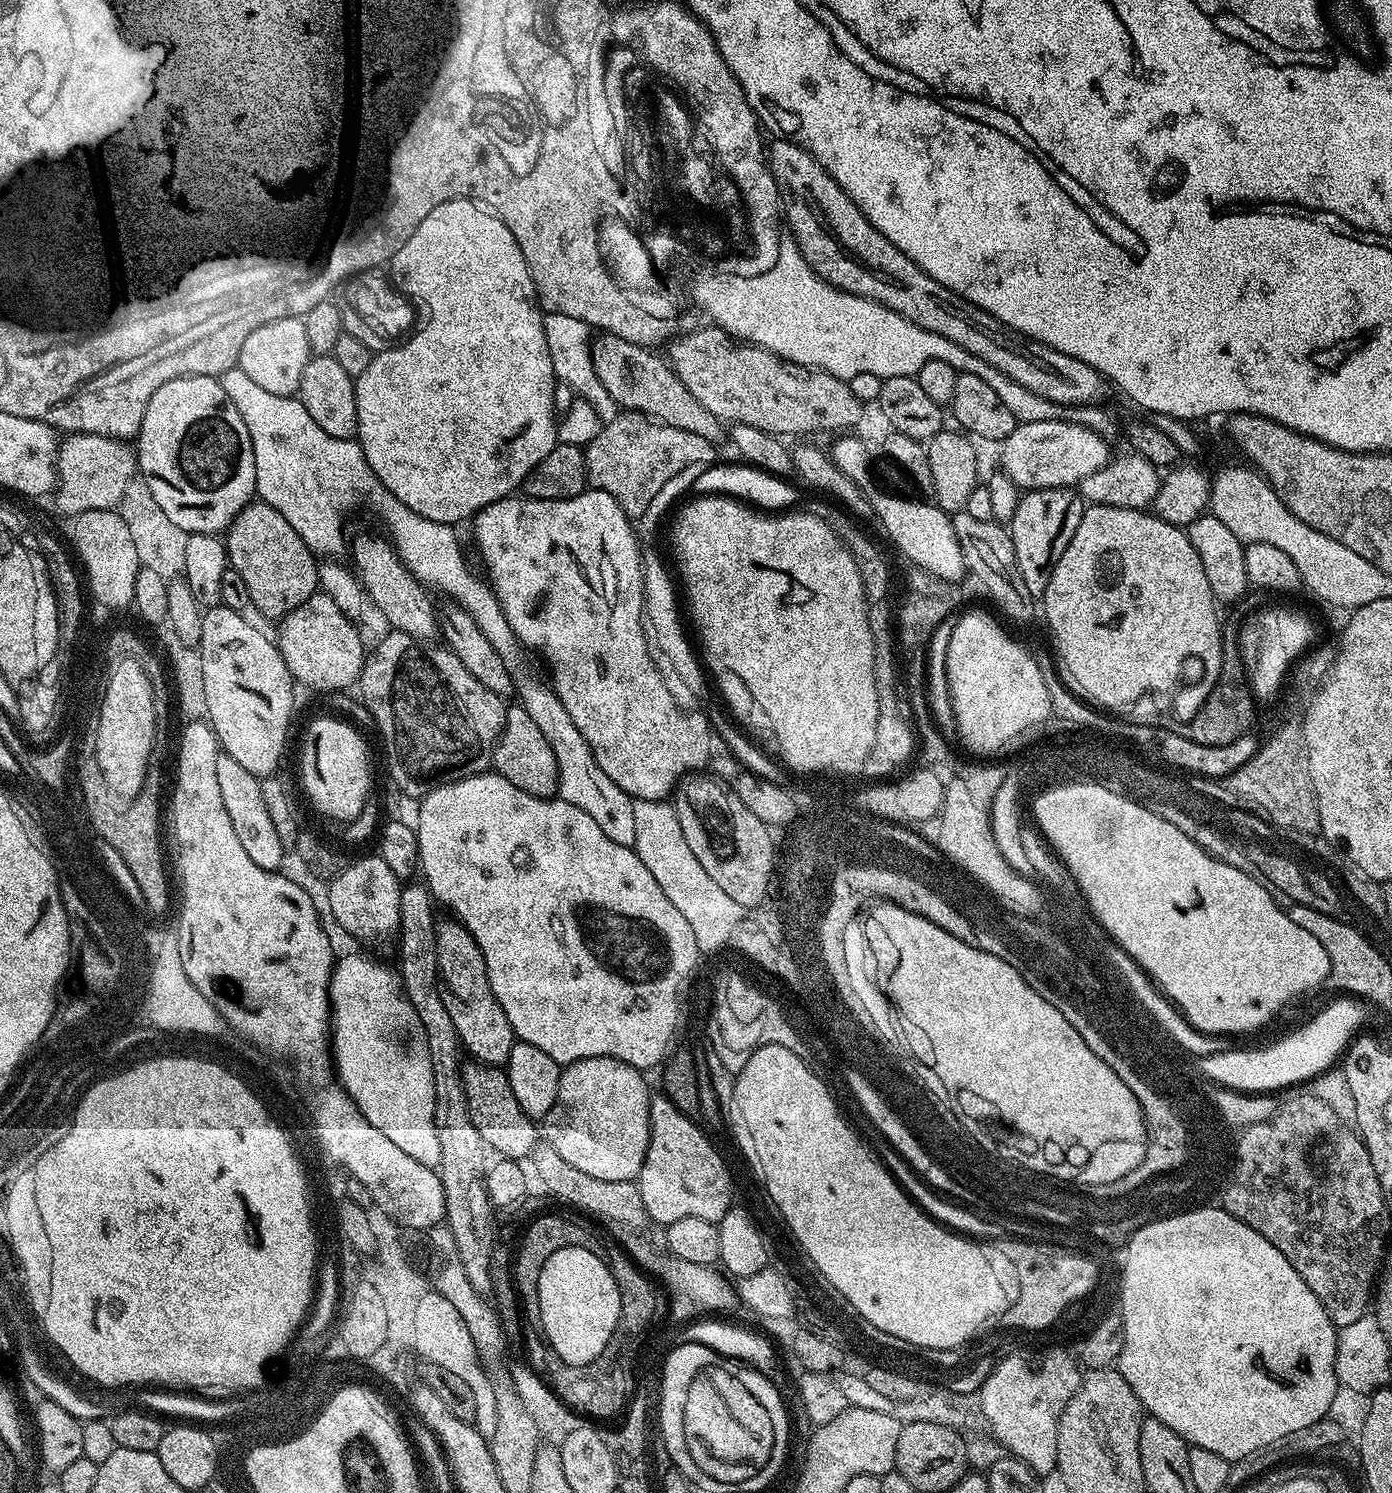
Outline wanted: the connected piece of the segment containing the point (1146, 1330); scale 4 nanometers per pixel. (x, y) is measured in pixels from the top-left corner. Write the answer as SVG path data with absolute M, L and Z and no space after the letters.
M1193 1208L1177 1211L1175 1216L1156 1220L1142 1226L1130 1239L1124 1252L1124 1273L1120 1276L1120 1309L1118 1315L1124 1322L1124 1345L1118 1361L1122 1378L1130 1382L1130 1390L1138 1398L1141 1409L1149 1417L1164 1423L1187 1441L1191 1447L1214 1450L1229 1462L1246 1458L1254 1450L1277 1441L1287 1433L1302 1426L1318 1422L1329 1415L1332 1399L1338 1387L1336 1379L1336 1333L1335 1324L1330 1322L1322 1302L1302 1282L1302 1274L1286 1262L1286 1254L1278 1246L1270 1246L1262 1234L1258 1234L1229 1212L1213 1208Z

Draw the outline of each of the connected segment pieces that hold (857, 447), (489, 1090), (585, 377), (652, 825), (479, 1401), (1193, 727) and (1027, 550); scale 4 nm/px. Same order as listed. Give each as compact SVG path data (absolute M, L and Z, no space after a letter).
M850 436L837 442L830 448L832 461L855 482L866 495L871 511L880 515L880 524L884 532L896 543L896 548L909 560L908 564L928 571L940 579L959 582L968 572L968 563L964 561L964 551L960 540L954 534L952 516L943 512L935 503L923 504L920 500L903 500L900 496L891 496L888 492L868 487L872 484L872 468L868 465L868 448L856 436Z
M468 1062L463 1065L460 1077L464 1083L464 1093L470 1118L474 1122L474 1130L482 1134L484 1143L489 1149L497 1157L505 1160L523 1161L531 1157L538 1143L538 1137L536 1137L538 1124L518 1106L514 1098L514 1090L510 1090L507 1071L500 1066Z
M549 312L544 315L543 332L546 334L557 379L563 385L569 386L581 399L590 402L601 423L608 423L619 416L619 404L602 385L602 380L598 378L596 367L593 364L594 336L589 325L576 318L567 317L566 314Z
M633 800L634 806L634 847L638 858L654 874L658 886L678 911L682 918L690 922L690 930L694 930L694 938L698 942L701 953L716 952L724 943L737 935L740 921L745 914L739 909L739 903L702 870L702 862L694 858L694 850L686 846L686 838L682 838L682 826L678 826L675 807L663 800Z
M425 1290L422 1298L419 1299L415 1316L415 1335L411 1347L416 1350L417 1357L425 1356L428 1364L437 1364L442 1370L450 1370L450 1374L462 1378L462 1382L470 1386L470 1391L474 1393L476 1429L485 1434L493 1432L498 1422L494 1386L480 1364L478 1350L474 1346L474 1338L470 1338L470 1330L466 1330L466 1322L462 1322L458 1310L454 1310L454 1305L447 1298L442 1298L442 1294L438 1294L435 1290Z
M1251 589L1240 598L1234 607L1231 607L1221 625L1220 640L1223 642L1223 658L1220 660L1219 677L1216 679L1210 694L1203 700L1202 706L1191 716L1190 719L1177 722L1175 717L1169 716L1163 720L1163 727L1175 729L1178 735L1196 742L1211 750L1216 748L1225 749L1236 738L1245 735L1254 722L1256 716L1255 695L1247 681L1247 673L1244 670L1243 657L1240 654L1240 633L1248 614L1265 609L1272 599L1271 593L1262 589Z
M1075 487L1034 488L1021 495L1018 510L1014 510L1014 518L1010 521L1010 531L1018 570L1022 574L1022 582L1026 582L1032 596L1043 597L1046 582L1050 582L1050 574L1054 570L1058 558L1062 558L1062 550L1066 550L1066 546L1070 546L1070 538L1074 538L1074 530L1078 530L1078 522L1082 522L1085 507L1085 501L1081 500L1079 491Z

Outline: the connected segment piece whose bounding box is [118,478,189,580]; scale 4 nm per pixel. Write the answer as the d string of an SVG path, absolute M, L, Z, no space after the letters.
M142 478L132 480L126 488L118 511L129 527L130 538L133 539L141 567L149 568L167 580L181 577L185 568L186 538L189 533L163 513Z

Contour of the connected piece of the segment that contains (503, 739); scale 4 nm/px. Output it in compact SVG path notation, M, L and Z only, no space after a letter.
M519 706L508 708L504 729L500 731L500 739L496 742L492 768L499 776L506 778L506 782L518 786L518 790L526 790L526 794L531 796L550 800L559 793L558 758L554 758L554 750L550 750L550 742L546 742L542 730L538 730L534 718L530 718L530 714L526 714L526 710Z

